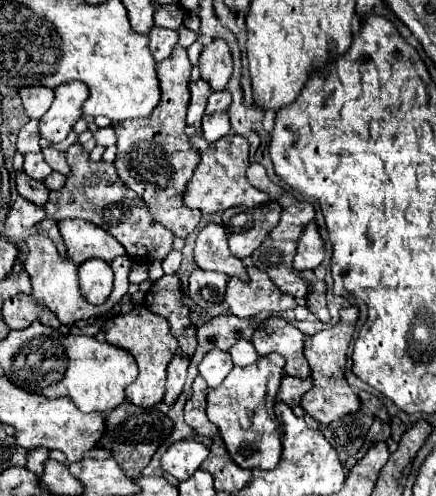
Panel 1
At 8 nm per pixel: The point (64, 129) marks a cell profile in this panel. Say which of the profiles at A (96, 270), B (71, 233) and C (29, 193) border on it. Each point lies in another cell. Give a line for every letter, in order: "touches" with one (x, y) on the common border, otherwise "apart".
A: apart
B: apart
C: apart

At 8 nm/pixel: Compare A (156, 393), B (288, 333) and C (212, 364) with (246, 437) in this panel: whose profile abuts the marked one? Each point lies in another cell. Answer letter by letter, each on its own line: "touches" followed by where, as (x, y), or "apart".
A: apart
B: touches (278, 354)
C: touches (224, 378)

